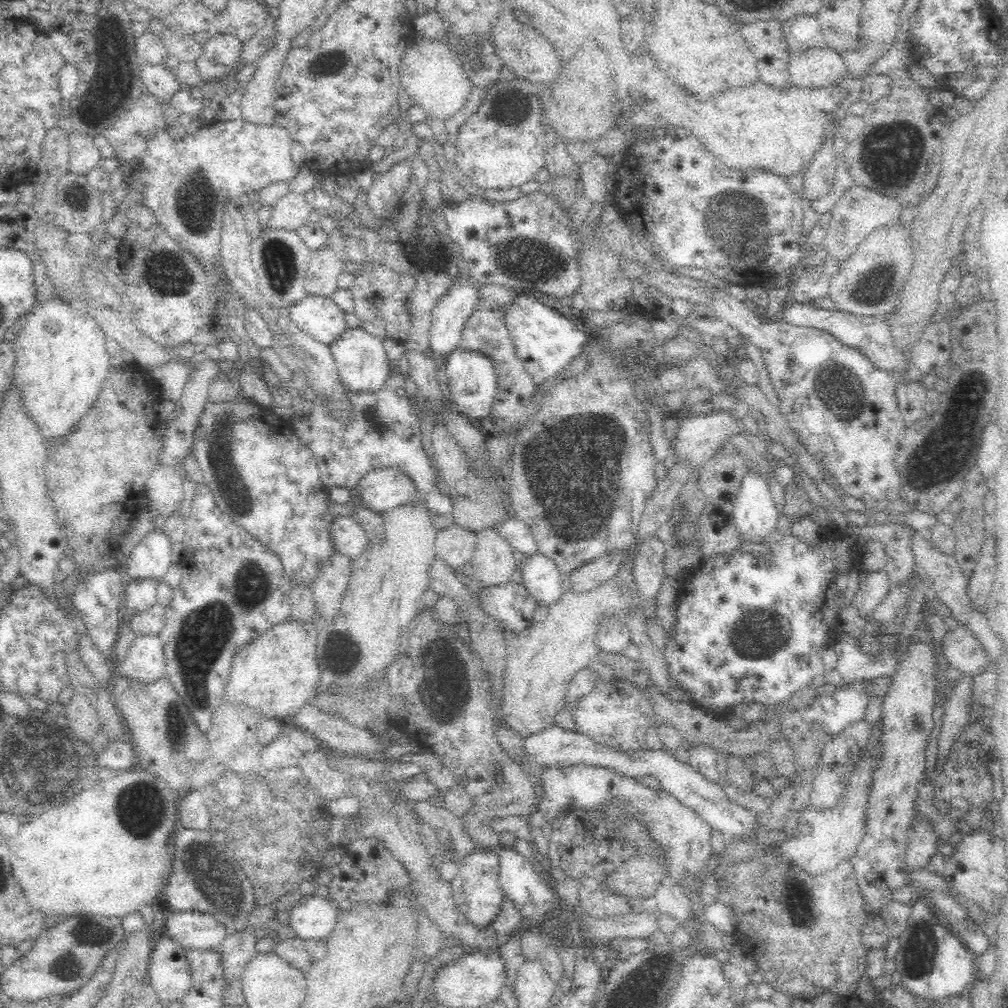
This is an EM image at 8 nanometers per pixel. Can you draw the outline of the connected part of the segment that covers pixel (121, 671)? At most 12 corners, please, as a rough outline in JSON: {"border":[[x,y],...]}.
{"border":[[136,635],[111,673],[140,684],[165,677],[159,636]]}

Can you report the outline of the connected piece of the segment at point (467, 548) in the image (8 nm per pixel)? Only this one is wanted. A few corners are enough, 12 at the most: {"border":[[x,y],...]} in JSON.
{"border":[[438,529],[435,552],[455,571],[468,568],[476,530]]}

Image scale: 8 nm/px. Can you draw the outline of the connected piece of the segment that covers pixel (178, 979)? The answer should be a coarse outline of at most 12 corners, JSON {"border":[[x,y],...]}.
{"border":[[162,935],[147,980],[181,1003],[193,981],[186,949]]}

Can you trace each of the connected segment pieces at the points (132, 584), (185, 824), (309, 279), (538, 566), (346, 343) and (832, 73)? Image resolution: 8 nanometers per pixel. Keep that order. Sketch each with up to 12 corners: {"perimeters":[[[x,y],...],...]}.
{"perimeters":[[[127,580],[121,624],[157,604],[156,584]],[[199,792],[186,793],[179,827],[218,834]],[[336,244],[311,253],[306,294],[331,297],[346,268]],[[526,556],[518,577],[547,606],[566,578],[553,558]],[[363,329],[329,344],[348,390],[378,392],[395,349]],[[832,49],[792,54],[788,82],[822,88],[838,80],[844,61]]]}

